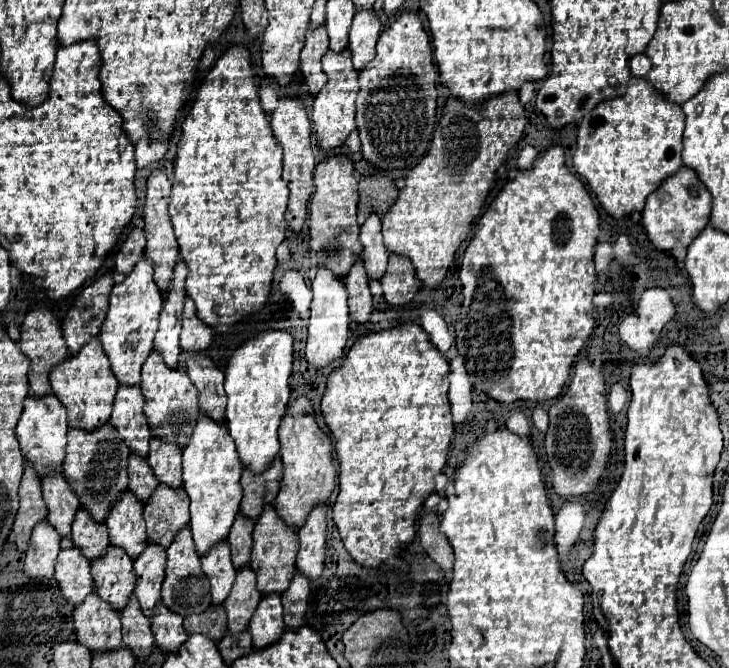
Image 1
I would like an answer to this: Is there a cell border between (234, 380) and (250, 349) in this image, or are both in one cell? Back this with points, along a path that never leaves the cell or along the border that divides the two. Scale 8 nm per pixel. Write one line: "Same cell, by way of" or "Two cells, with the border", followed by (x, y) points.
Same cell, by way of (240, 364)

